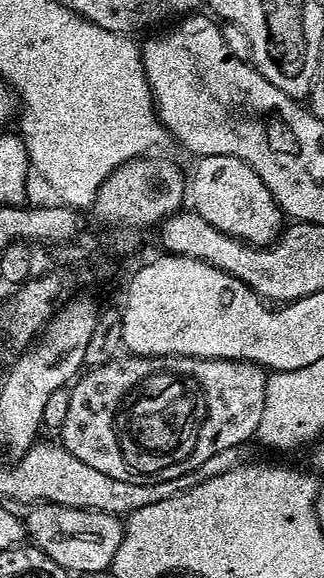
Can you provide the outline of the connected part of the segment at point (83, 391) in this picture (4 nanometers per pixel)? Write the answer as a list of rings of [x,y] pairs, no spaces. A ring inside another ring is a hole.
[[[132,355],[127,359],[116,357],[107,364],[84,370],[74,380],[68,397],[68,408],[61,428],[63,447],[77,461],[85,461],[97,473],[105,473],[105,477],[117,477],[117,481],[129,481],[133,478],[131,466],[119,448],[117,420],[120,408],[131,403],[133,397],[150,386],[155,379],[157,365],[171,365],[171,355]],[[75,387],[75,388],[74,388]]]

